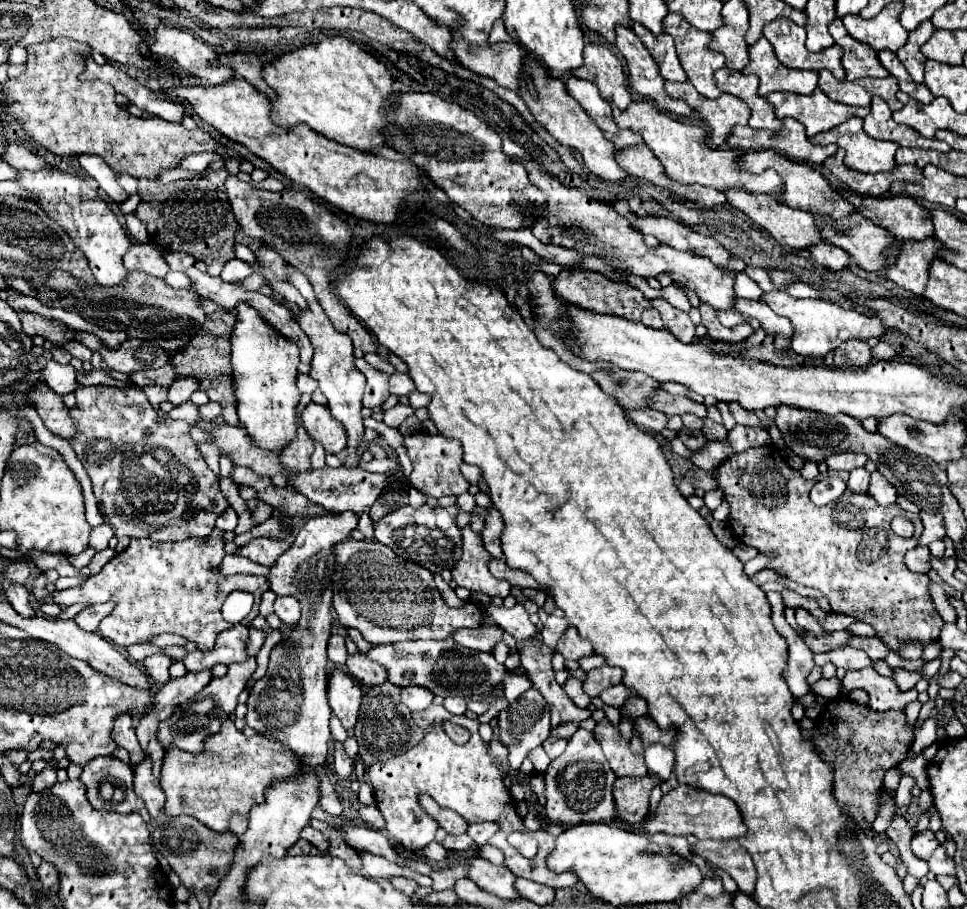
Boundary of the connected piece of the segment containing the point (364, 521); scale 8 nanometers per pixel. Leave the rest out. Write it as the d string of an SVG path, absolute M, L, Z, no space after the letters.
M366 508L360 514L357 529L361 533L363 533L366 538L371 539L373 537L374 529L373 529L372 522L371 522L370 518L369 518L369 508Z

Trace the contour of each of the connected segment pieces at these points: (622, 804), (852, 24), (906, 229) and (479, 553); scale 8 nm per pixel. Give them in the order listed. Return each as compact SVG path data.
M647 774L643 778L625 776L617 778L613 796L617 802L617 818L627 824L639 824L647 818L649 812L649 794L663 780L657 774Z
M896 1L885 6L881 14L871 20L861 18L859 14L849 14L843 18L847 32L863 44L879 50L897 52L907 38L907 30L899 24L899 12L903 9L903 1Z
M843 192L843 196L849 198L865 218L873 220L877 226L891 230L897 236L897 240L925 240L933 236L929 210L919 206L915 198L869 198L859 194L855 198L849 192Z
M465 528L463 538L465 538L463 558L453 568L453 580L459 586L465 586L473 592L505 598L511 592L511 584L505 580L497 580L489 572L489 562L493 560L493 556L485 550L481 536Z

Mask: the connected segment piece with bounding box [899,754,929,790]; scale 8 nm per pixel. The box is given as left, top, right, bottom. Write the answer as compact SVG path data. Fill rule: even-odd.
M919 754L917 758L909 758L905 762L899 764L901 774L913 774L917 780L917 786L921 786L923 790L929 788L929 778L927 778L927 758L923 754Z

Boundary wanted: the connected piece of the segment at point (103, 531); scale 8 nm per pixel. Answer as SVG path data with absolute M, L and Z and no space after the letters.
M103 524L103 526L94 527L89 536L89 546L99 552L99 550L105 550L109 546L109 540L113 538L113 528L109 524Z

